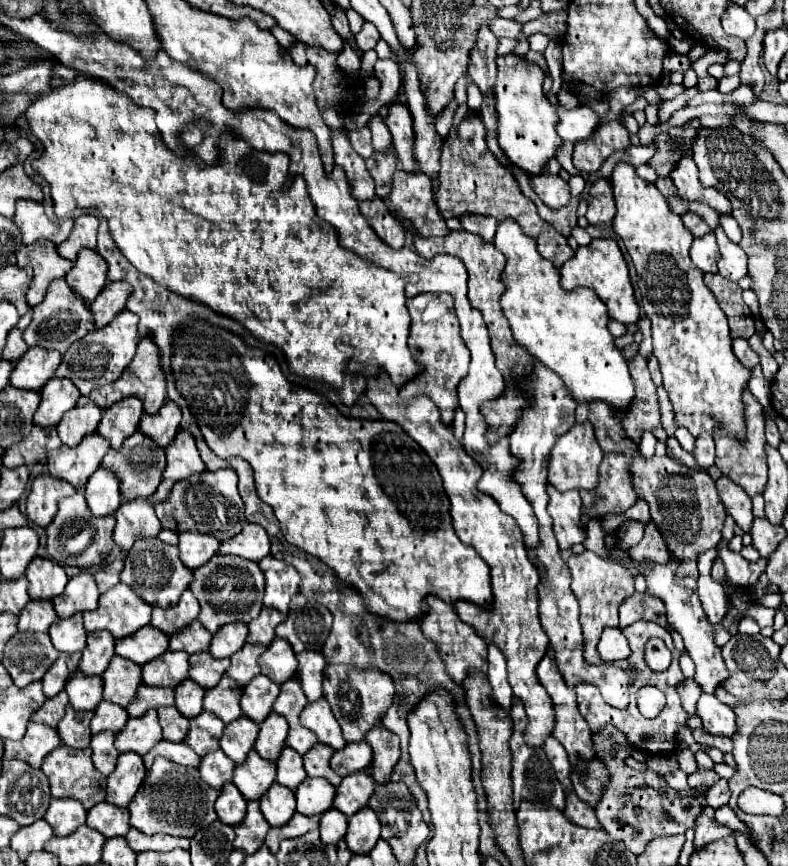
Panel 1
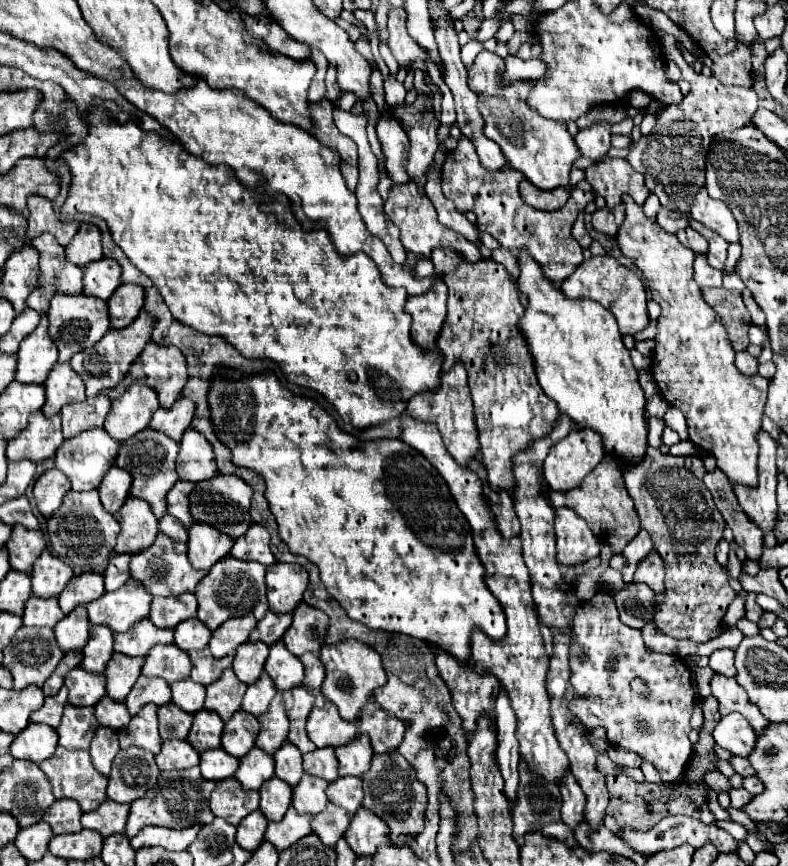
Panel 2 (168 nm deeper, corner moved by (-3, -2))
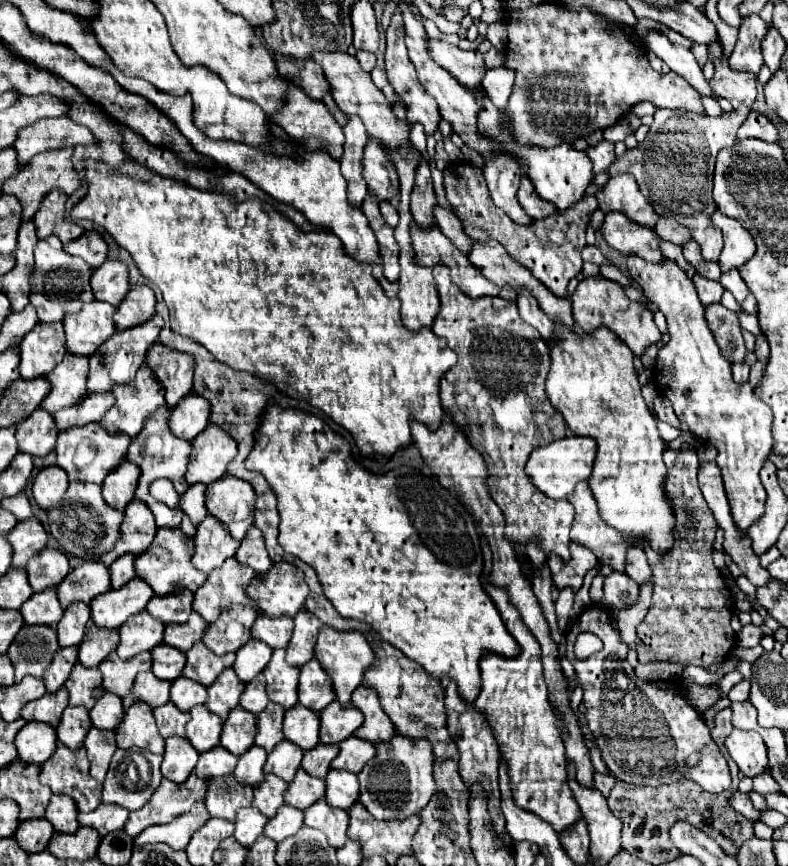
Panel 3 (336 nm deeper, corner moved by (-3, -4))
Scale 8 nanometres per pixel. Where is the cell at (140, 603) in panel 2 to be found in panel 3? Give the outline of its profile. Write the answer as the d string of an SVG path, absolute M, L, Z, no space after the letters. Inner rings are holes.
M132 578L128 586L110 590L108 594L94 598L90 604L90 616L98 626L120 628L122 622L128 620L128 616L142 612L152 596L152 588L144 580Z

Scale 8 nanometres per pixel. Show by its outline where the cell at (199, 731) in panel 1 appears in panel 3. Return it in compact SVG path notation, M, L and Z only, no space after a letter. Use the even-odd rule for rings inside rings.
M194 706L190 716L192 718L186 726L186 738L200 754L212 750L220 742L220 732L224 726L222 718L212 714L206 706Z

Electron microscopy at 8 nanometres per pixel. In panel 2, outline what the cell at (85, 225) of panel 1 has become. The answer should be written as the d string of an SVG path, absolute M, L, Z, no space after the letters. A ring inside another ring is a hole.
M82 224L72 242L66 246L68 262L86 266L102 258L102 236L94 224Z

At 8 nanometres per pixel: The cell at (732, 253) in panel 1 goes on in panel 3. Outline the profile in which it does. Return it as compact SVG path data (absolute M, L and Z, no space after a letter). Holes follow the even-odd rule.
M740 106L720 116L694 114L688 110L656 110L650 132L642 144L626 150L610 166L610 176L620 172L634 174L642 194L648 198L658 216L674 216L676 222L686 226L692 238L702 248L704 260L718 260L722 252L722 234L708 222L708 214L716 210L712 200L712 174L720 148L732 146L736 132L748 118L750 108Z

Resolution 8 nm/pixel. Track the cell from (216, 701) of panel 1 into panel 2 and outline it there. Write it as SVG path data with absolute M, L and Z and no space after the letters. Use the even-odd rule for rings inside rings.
M228 668L222 672L222 676L220 676L220 680L216 680L216 684L206 686L208 694L206 694L204 708L216 712L224 722L228 722L232 718L232 714L236 710L240 710L240 702L242 702L246 688L248 686L236 678L232 668Z

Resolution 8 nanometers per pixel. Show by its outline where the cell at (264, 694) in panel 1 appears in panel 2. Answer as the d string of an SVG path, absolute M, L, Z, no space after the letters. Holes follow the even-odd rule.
M264 672L254 684L248 686L244 700L242 700L242 710L250 712L252 716L260 716L262 712L266 712L274 694L276 694L276 688L272 680L268 680L268 674Z

